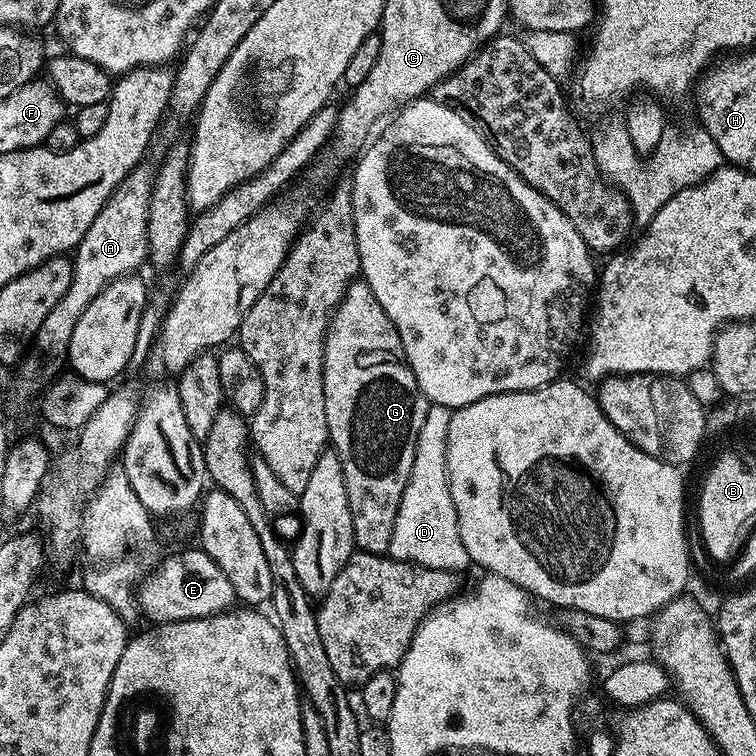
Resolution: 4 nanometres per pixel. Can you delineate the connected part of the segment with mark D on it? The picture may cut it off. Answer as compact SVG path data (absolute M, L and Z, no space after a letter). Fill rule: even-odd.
M429 403L426 422L422 422L422 431L418 434L418 446L414 446L414 466L410 470L410 478L398 506L398 518L394 518L394 534L390 538L387 555L393 560L405 560L407 564L420 564L424 568L460 574L464 567L472 564L472 559L470 554L466 554L466 546L462 546L454 498L450 498L448 485L448 431L452 413L453 409Z

